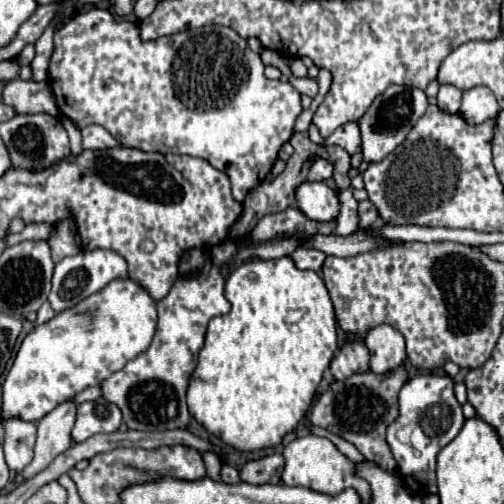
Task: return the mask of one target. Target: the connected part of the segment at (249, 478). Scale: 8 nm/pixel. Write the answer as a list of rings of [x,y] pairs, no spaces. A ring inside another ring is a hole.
[[[269,455],[257,461],[245,463],[241,467],[241,481],[259,485],[259,483],[279,483],[283,473],[283,455]]]

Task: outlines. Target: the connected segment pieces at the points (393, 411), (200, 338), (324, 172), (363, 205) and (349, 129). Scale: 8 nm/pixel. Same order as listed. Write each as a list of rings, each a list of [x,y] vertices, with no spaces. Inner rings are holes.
[[[397,367],[395,371],[389,371],[385,375],[365,371],[365,373],[355,373],[347,381],[333,381],[327,387],[327,391],[315,401],[309,421],[315,427],[341,435],[343,439],[353,443],[365,459],[375,461],[379,467],[395,473],[397,463],[385,441],[385,429],[399,415],[397,393],[405,381],[407,381],[407,373],[403,367]]]
[[[223,241],[221,245],[211,249],[211,259],[205,263],[205,267],[201,269],[199,275],[195,277],[179,277],[171,291],[167,293],[167,297],[163,297],[161,301],[157,301],[157,313],[159,313],[159,321],[157,321],[157,331],[155,337],[149,345],[149,349],[145,353],[139,353],[137,357],[133,357],[121,371],[113,373],[109,379],[105,379],[101,383],[101,391],[103,397],[111,403],[115,403],[121,413],[123,413],[123,421],[127,423],[129,429],[141,429],[141,431],[163,431],[163,429],[185,429],[191,425],[193,415],[187,409],[187,401],[185,401],[185,393],[189,387],[189,377],[197,365],[197,353],[201,351],[201,345],[205,341],[205,331],[207,331],[207,323],[217,317],[217,315],[225,315],[229,311],[229,301],[223,295],[223,285],[225,285],[225,277],[219,273],[219,267],[227,261],[231,261],[231,257],[237,253],[237,245],[233,241]]]
[[[319,159],[319,161],[315,161],[311,165],[309,175],[307,175],[307,181],[327,181],[331,175],[333,175],[331,163],[325,161],[325,159]]]
[[[361,201],[361,203],[359,203],[359,219],[361,219],[359,225],[361,225],[363,229],[371,227],[377,217],[379,217],[377,207],[375,207],[371,201]]]
[[[347,123],[341,129],[337,129],[331,137],[327,137],[323,141],[323,147],[327,147],[327,145],[339,145],[349,155],[353,155],[357,149],[361,149],[361,137],[359,137],[357,123]]]

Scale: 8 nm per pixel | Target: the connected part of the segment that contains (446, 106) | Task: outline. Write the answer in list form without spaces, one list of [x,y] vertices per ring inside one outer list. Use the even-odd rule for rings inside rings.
[[[441,85],[439,95],[437,95],[437,105],[445,113],[459,113],[459,109],[461,109],[461,97],[463,97],[463,93],[457,87],[453,87],[453,85]]]

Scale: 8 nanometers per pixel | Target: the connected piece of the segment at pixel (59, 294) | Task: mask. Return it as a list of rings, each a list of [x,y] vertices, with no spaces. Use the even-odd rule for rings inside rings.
[[[95,249],[95,251],[81,251],[73,257],[65,257],[55,265],[49,303],[57,313],[61,313],[65,309],[71,309],[85,297],[99,293],[113,279],[127,279],[127,265],[119,253],[107,249]]]

